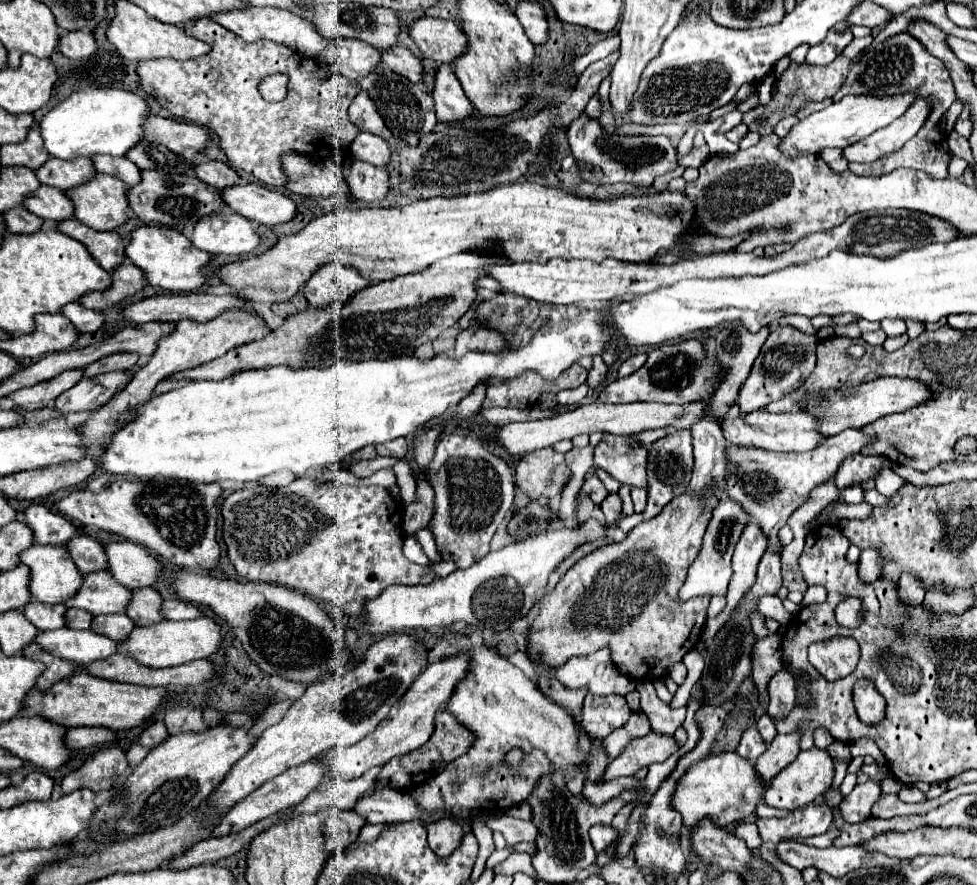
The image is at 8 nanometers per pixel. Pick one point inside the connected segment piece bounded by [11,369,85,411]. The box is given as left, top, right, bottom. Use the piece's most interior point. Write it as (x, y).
(36, 397)

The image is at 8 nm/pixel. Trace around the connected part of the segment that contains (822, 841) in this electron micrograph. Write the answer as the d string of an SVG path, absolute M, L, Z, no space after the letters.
M831 825L829 830L824 834L809 837L807 839L796 837L792 840L797 841L798 843L805 843L810 846L815 846L817 848L825 848L833 844L834 839L839 835L839 833L839 830L834 825Z

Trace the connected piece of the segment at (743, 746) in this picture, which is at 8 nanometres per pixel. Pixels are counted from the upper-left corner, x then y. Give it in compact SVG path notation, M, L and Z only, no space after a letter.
M753 725L747 727L737 745L737 753L749 761L755 761L759 755L763 755L763 751L765 751L765 741L761 739L759 731Z

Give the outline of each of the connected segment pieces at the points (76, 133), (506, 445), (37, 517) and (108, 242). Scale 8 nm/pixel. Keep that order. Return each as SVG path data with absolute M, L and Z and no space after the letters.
M83 89L69 95L53 107L41 121L41 137L49 155L59 159L91 157L95 153L105 153L113 157L123 157L139 139L143 119L149 115L145 97L139 97L123 89Z
M589 403L579 405L573 411L553 415L549 419L527 421L527 423L511 423L503 425L495 431L495 439L499 445L509 453L523 457L535 449L551 447L561 439L571 439L579 433L593 433L593 431L607 431L613 435L637 435L647 429L659 429L671 425L673 429L691 429L691 425L703 417L705 405L703 403L689 403L689 405L665 405L665 403L627 403L627 405L605 405L605 403Z
M29 505L23 511L23 517L35 535L35 543L39 545L63 545L77 533L63 515L53 513L45 505Z
M67 219L65 223L55 223L53 227L57 231L61 231L63 235L83 243L87 247L87 251L93 255L93 259L105 271L113 271L125 259L125 255L123 255L125 245L123 245L121 237L117 235L117 231L95 231L75 219Z

